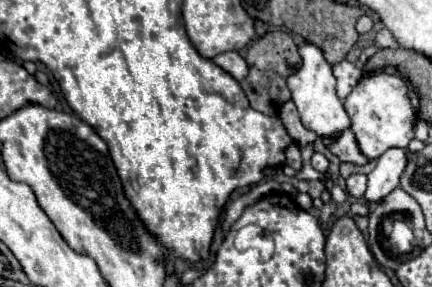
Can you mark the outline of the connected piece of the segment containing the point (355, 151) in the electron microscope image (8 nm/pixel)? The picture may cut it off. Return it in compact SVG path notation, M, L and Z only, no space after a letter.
M344 129L340 135L330 137L330 139L322 137L322 141L328 147L328 151L334 153L340 161L350 161L350 163L356 163L356 165L364 165L366 161L370 161L368 157L364 157L360 153L352 129Z

